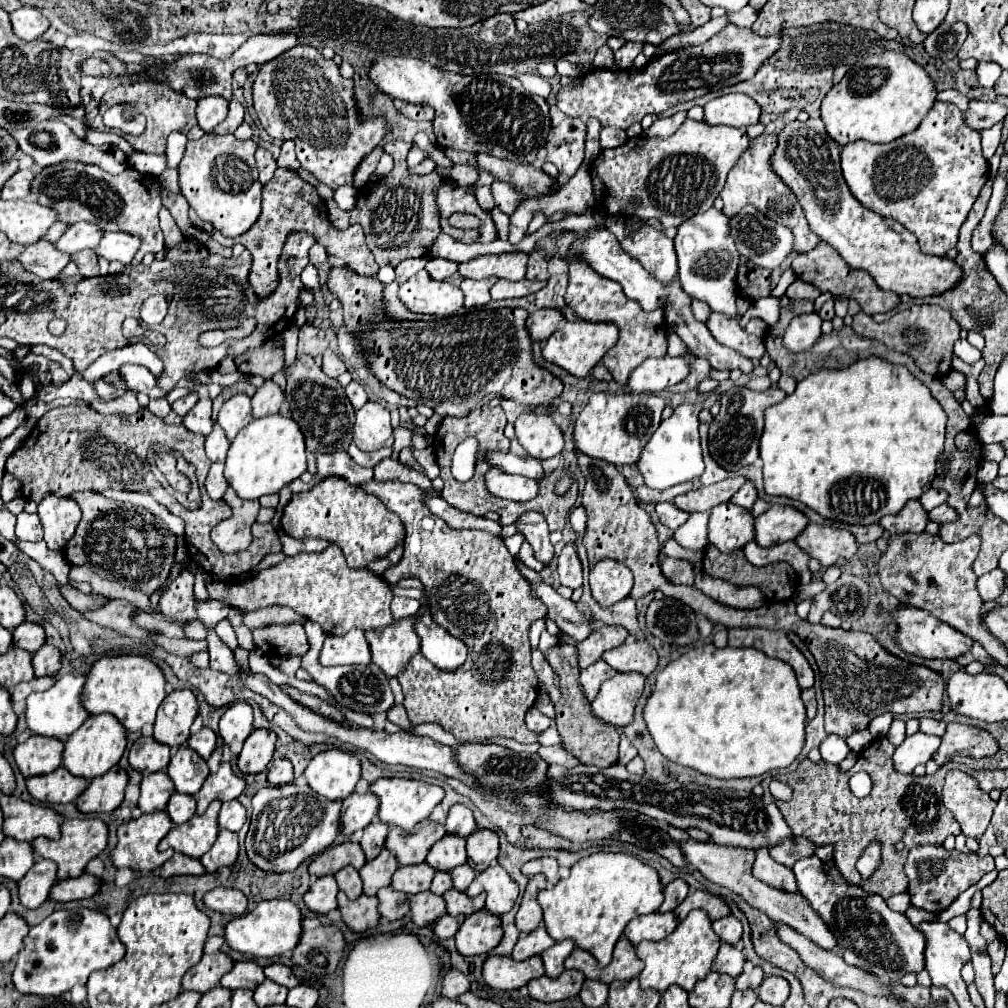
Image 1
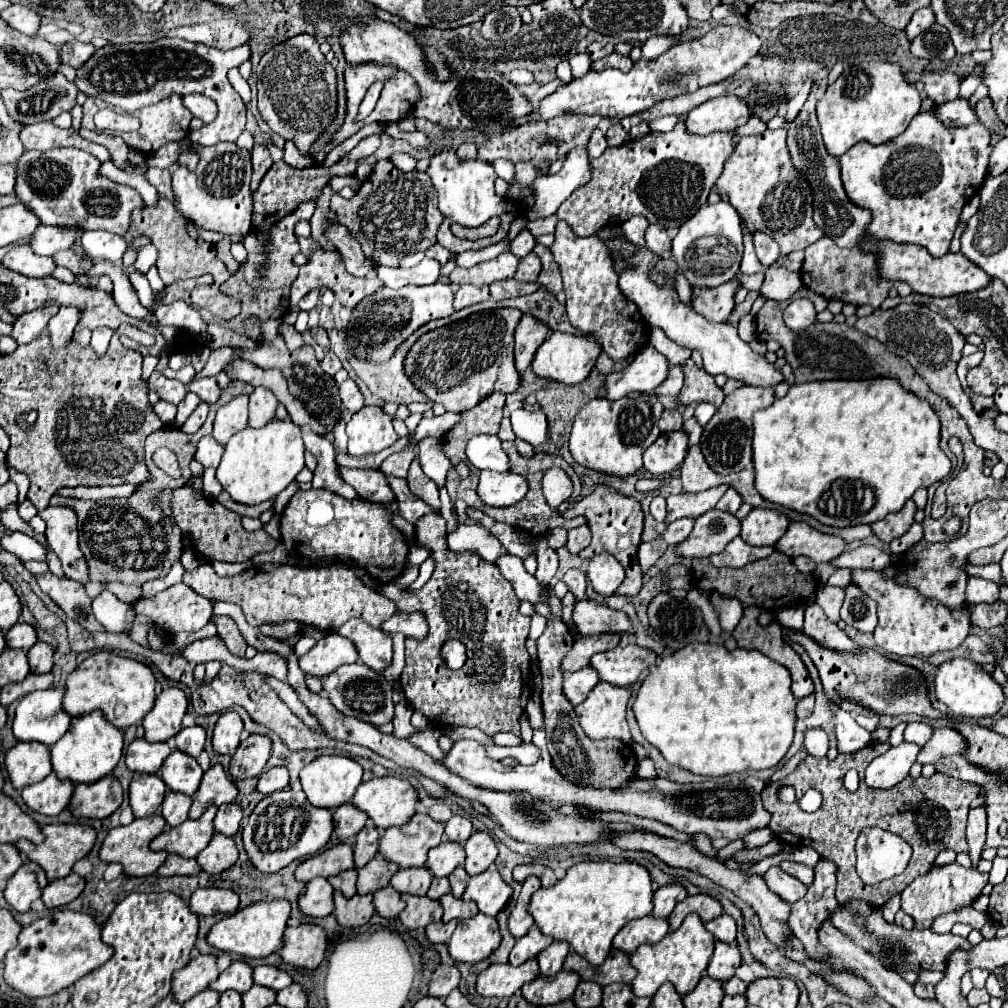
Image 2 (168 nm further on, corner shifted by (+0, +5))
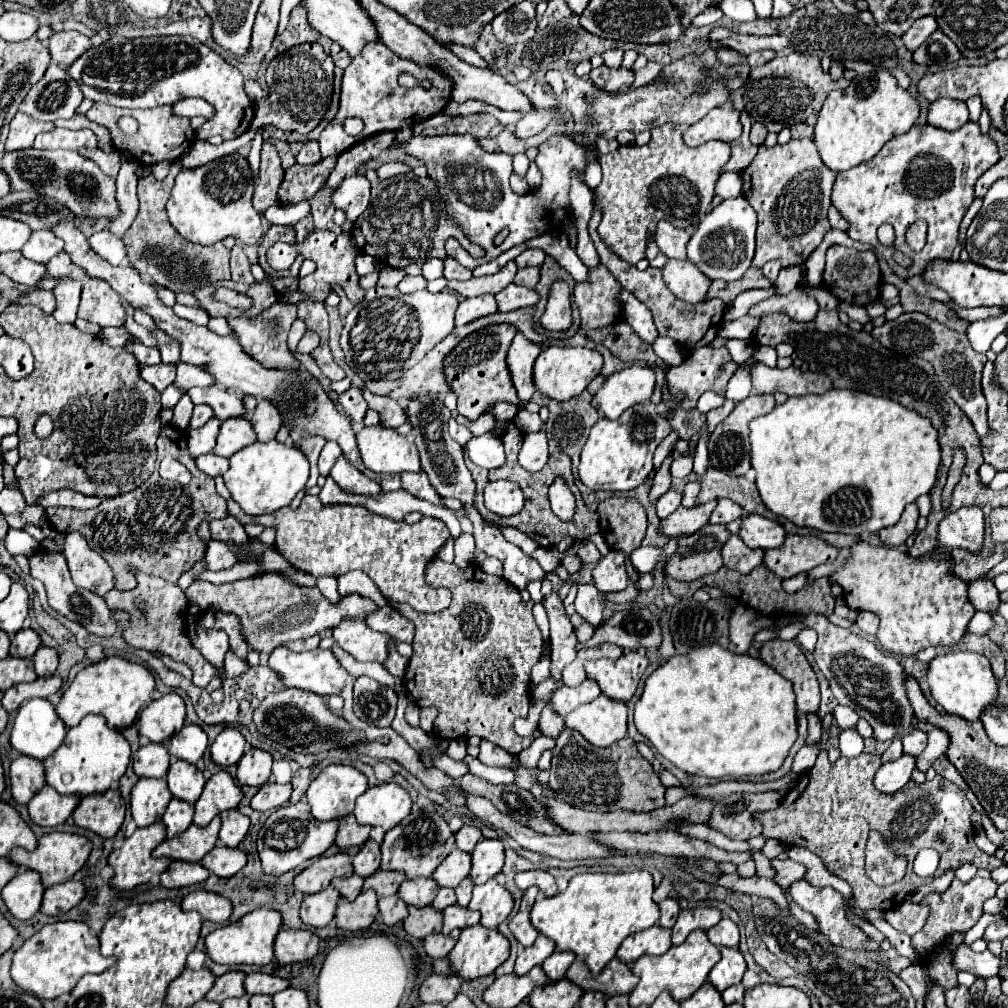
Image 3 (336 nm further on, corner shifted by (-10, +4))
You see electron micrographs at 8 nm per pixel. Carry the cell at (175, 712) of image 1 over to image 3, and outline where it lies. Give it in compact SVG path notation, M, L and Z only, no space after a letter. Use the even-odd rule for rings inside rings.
M177 692L165 694L159 700L151 702L149 708L145 708L135 726L139 728L139 734L149 738L151 742L167 742L179 728L185 724L185 702Z

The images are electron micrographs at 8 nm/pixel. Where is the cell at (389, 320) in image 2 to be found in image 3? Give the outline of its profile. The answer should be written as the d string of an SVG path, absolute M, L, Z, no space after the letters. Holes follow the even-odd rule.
M371 288L365 298L347 314L341 332L341 348L347 364L361 380L397 380L407 368L415 366L439 340L455 328L459 298L441 290L431 294L419 290L403 294L397 288Z

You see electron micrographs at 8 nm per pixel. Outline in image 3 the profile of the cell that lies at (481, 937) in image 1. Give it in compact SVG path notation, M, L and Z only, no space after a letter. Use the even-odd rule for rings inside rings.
M481 924L471 926L471 928L463 928L459 942L455 944L453 952L449 954L451 966L455 970L457 976L461 978L477 978L477 976L487 976L491 972L495 972L495 968L499 964L503 964L509 958L509 940L495 928L483 928Z

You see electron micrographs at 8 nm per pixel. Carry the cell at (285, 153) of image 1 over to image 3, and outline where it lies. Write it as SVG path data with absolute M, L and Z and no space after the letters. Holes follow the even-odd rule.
M315 140L305 142L305 146L303 146L301 152L297 154L297 162L299 162L299 164L317 164L319 160L321 160L319 144L317 144Z

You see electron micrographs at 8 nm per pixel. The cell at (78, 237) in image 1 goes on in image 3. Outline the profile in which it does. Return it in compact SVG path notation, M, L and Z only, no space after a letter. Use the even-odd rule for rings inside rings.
M51 230L33 232L29 242L21 248L23 256L35 262L43 262L43 264L47 264L47 260L51 260L61 250L63 250L63 240L59 240Z

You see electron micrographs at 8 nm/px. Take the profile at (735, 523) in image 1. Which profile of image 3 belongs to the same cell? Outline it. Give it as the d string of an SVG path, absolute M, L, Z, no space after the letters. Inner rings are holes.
M707 524L703 526L699 532L687 536L681 540L677 552L667 560L665 564L665 574L677 580L695 580L697 576L705 576L711 572L717 572L723 566L723 556L721 556L721 548L723 544L731 538L731 532L727 530L725 524Z

